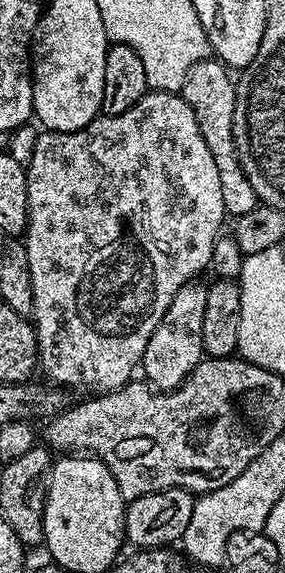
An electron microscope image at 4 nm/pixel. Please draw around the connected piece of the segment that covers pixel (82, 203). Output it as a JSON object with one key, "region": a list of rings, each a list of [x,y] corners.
{"region":[[[149,91],[139,100],[136,105],[129,107],[129,111],[125,111],[121,115],[113,115],[112,117],[100,115],[95,120],[89,122],[84,129],[78,129],[72,133],[57,133],[51,131],[40,132],[39,142],[36,143],[35,149],[39,152],[39,158],[35,161],[35,166],[27,169],[27,207],[29,210],[29,220],[25,230],[25,244],[27,247],[27,258],[29,259],[29,275],[31,276],[31,290],[33,291],[33,324],[35,326],[35,338],[39,341],[39,363],[42,372],[47,372],[53,380],[63,380],[67,385],[75,385],[82,379],[85,384],[95,384],[99,391],[108,391],[117,389],[121,385],[127,384],[131,373],[136,372],[137,366],[143,360],[143,352],[149,343],[149,335],[153,335],[153,331],[157,327],[157,323],[161,323],[161,315],[165,315],[165,311],[169,307],[169,303],[173,301],[173,295],[177,295],[177,291],[186,281],[194,278],[201,269],[205,268],[211,261],[211,252],[215,249],[215,240],[219,237],[219,228],[223,225],[223,213],[225,217],[225,205],[223,209],[223,184],[224,178],[217,175],[217,163],[213,163],[213,155],[209,155],[209,147],[202,138],[201,129],[197,125],[197,119],[190,109],[189,103],[185,101],[179,93],[160,93],[158,91]]]}

